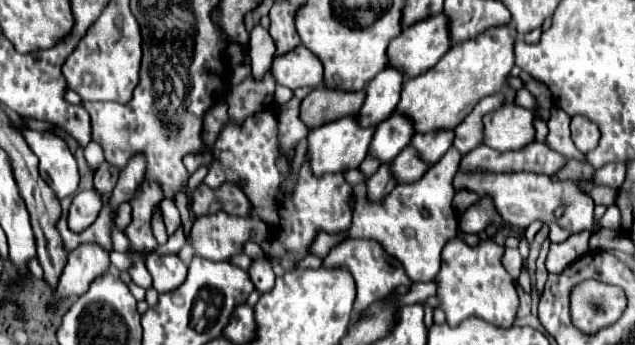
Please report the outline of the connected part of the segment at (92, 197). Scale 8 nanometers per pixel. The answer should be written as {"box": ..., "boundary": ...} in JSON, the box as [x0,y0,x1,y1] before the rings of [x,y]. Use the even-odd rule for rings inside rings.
{"box":[68,190,102,232],"boundary":[[[88,190],[88,192],[78,192],[72,200],[70,212],[68,212],[68,226],[72,232],[82,232],[84,228],[88,228],[96,216],[100,214],[102,208],[102,200],[100,194],[96,190]]]}

